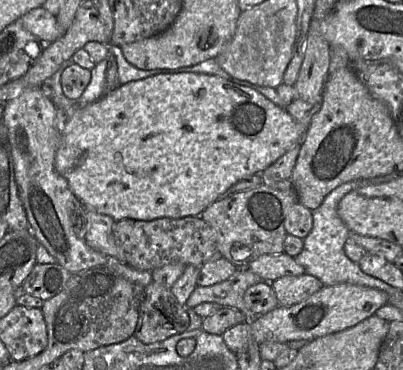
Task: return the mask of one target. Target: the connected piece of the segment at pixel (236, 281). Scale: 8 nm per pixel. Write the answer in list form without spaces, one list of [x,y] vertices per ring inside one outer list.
[[[238,269],[223,282],[205,287],[197,286],[186,301],[186,307],[193,309],[201,303],[209,302],[246,312],[244,293],[250,286],[260,281],[264,280],[250,270]]]

